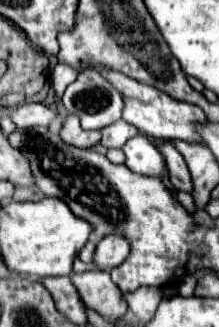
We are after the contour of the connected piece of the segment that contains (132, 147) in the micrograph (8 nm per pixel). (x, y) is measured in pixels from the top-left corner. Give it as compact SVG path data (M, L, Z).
M144 135L132 137L132 141L128 141L122 147L122 151L126 155L126 167L130 171L148 177L168 177L168 169L162 153Z

